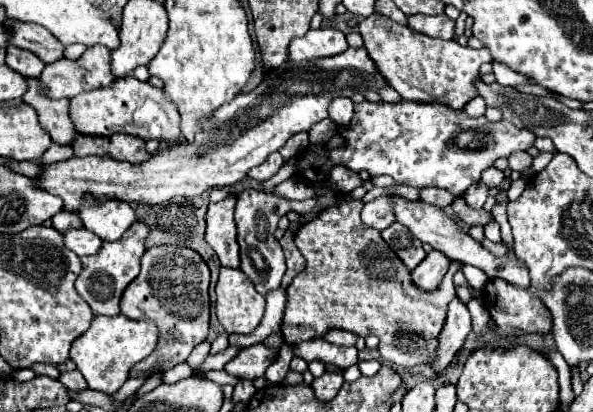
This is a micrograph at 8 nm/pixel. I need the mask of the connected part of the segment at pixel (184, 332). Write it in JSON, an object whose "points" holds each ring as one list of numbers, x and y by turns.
{"points":[[179,245,151,247,141,257,141,273,129,283,121,297,121,313,129,319,153,319,161,327,161,339,157,349,139,365,133,367,133,375,161,365,169,369,187,361,193,347,207,339,209,331,209,267,201,255,193,249]]}

